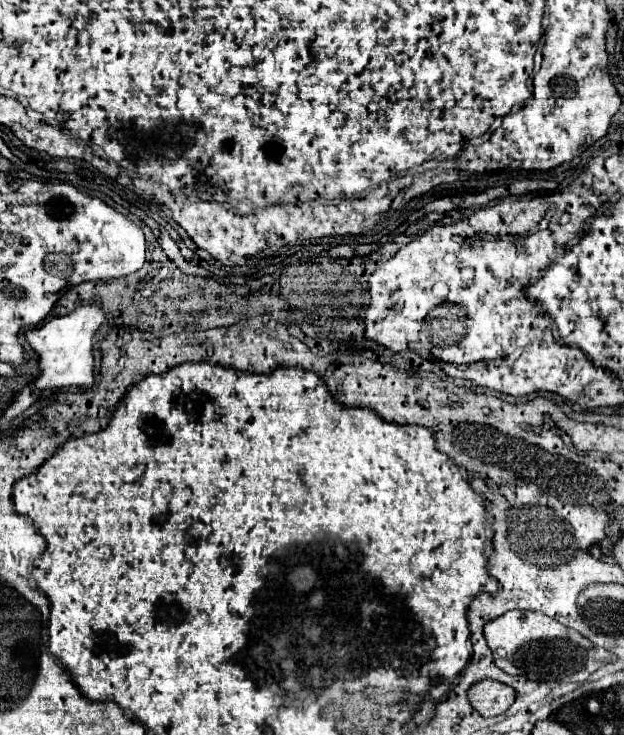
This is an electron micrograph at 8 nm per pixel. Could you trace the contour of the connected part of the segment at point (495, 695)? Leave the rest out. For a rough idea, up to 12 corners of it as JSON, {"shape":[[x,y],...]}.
{"shape":[[482,680],[468,690],[472,708],[498,716],[512,706],[508,684]]}

